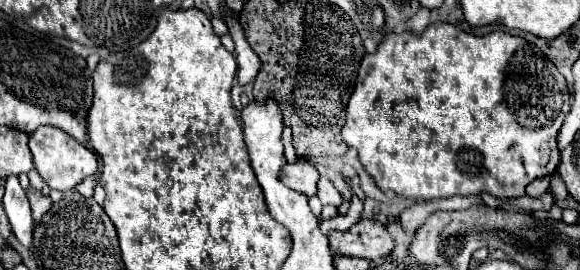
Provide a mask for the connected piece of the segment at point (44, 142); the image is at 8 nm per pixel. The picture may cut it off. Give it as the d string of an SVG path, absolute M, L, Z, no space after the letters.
M51 125L37 127L37 131L29 137L29 149L33 153L35 169L45 179L45 183L51 189L59 189L65 193L73 191L87 175L97 173L97 167L99 167L97 155L91 149L87 149L85 145L75 141L71 135L67 135L65 131L51 127Z

